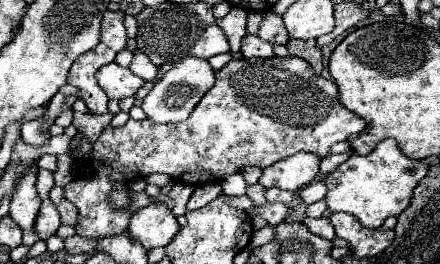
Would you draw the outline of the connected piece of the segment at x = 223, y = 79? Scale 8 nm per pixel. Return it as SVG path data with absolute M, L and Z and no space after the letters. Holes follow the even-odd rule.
M232 58L222 70L216 72L216 84L214 88L200 100L192 116L184 122L176 124L156 124L150 118L146 120L128 120L122 128L104 128L100 138L94 142L94 150L88 158L88 168L92 170L92 178L74 178L70 184L64 186L64 196L78 208L78 224L76 232L84 232L78 236L84 238L98 238L98 236L112 236L126 230L130 216L152 202L152 198L146 192L132 192L130 184L136 178L146 178L148 174L160 172L174 180L184 180L186 184L208 184L208 182L220 182L228 174L234 174L242 170L244 166L270 166L286 156L292 156L296 152L314 152L318 156L328 156L330 146L336 142L346 140L350 134L360 134L366 128L366 122L344 108L338 100L338 88L332 80L326 80L312 72L310 64L302 58L254 58L254 60L238 60ZM120 186L126 186L132 198L132 206L128 210L112 210L108 206L108 196L118 190Z

